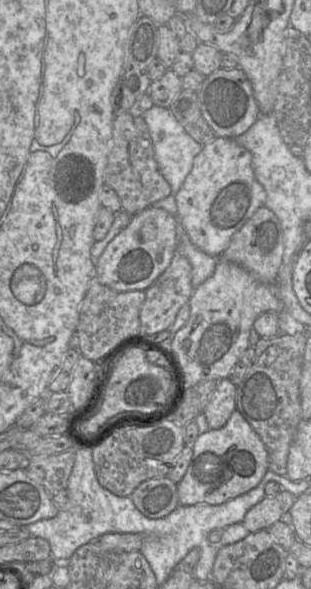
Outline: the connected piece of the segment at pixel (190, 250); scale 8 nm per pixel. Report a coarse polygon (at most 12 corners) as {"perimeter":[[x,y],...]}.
{"perimeter":[[181,230],[176,253],[189,261],[195,288],[213,274],[218,257],[196,248]]}

